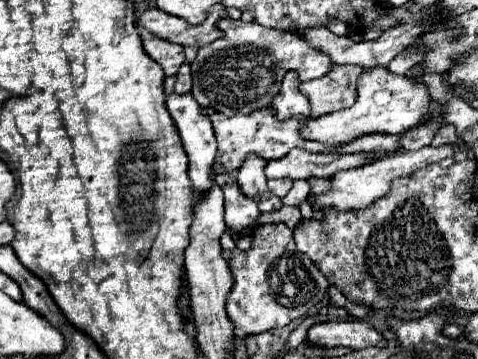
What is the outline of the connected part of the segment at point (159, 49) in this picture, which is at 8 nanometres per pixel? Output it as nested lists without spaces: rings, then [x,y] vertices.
[[[139,26],[139,36],[143,40],[143,46],[145,46],[145,52],[161,64],[163,72],[167,76],[175,76],[179,66],[185,62],[185,54],[183,54],[183,46],[179,44],[173,44],[173,42],[167,42],[155,34],[151,34],[147,28]]]

